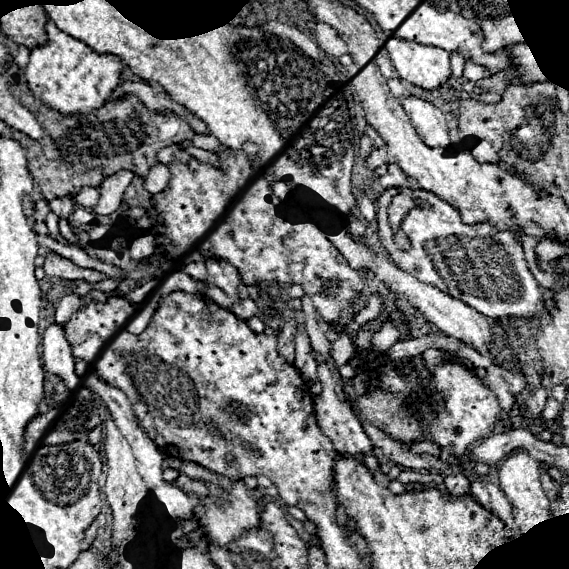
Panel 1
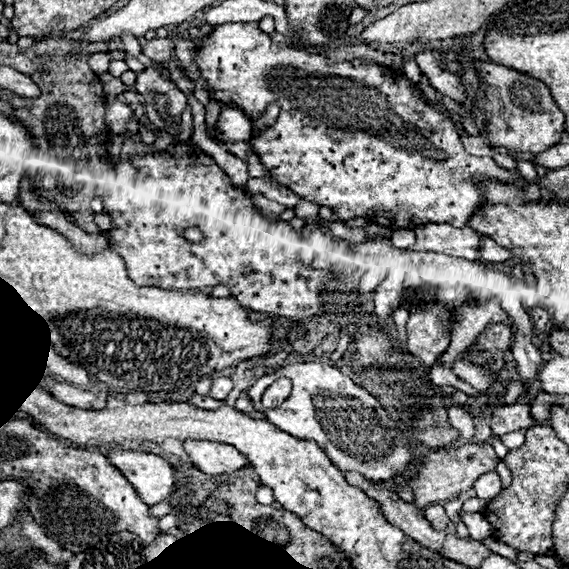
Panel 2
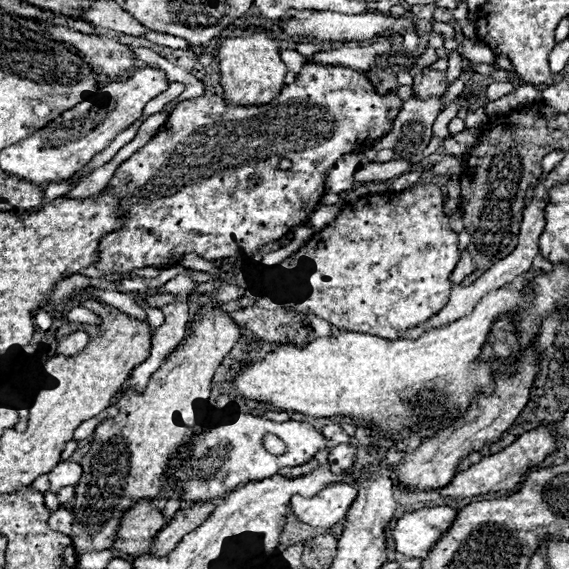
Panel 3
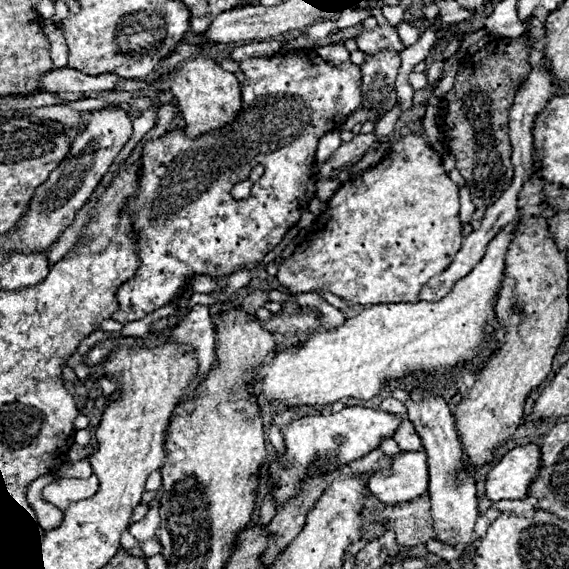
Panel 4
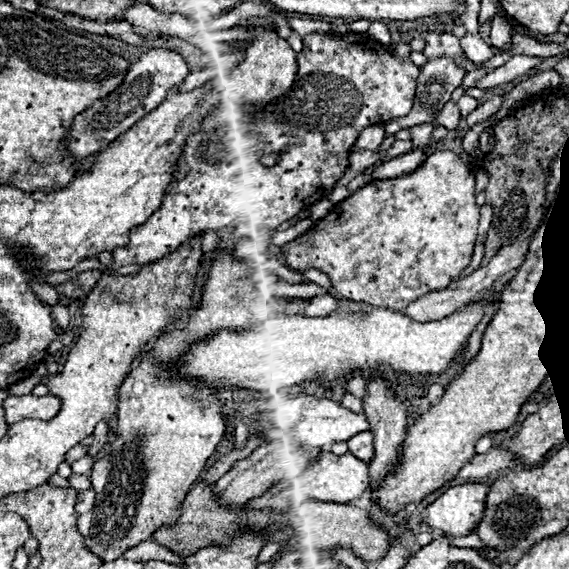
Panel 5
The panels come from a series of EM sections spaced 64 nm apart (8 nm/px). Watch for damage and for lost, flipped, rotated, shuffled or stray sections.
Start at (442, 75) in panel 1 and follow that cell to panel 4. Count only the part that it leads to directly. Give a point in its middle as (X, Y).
(508, 480)

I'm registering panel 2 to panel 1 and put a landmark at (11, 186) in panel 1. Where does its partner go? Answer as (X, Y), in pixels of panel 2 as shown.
(75, 48)

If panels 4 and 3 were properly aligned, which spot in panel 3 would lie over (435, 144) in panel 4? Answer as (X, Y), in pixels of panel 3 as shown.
(455, 194)

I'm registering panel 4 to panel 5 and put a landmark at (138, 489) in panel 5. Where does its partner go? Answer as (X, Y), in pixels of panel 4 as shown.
(203, 535)

